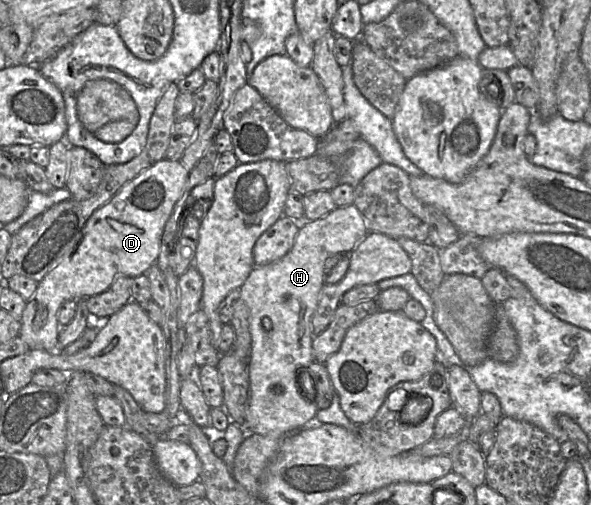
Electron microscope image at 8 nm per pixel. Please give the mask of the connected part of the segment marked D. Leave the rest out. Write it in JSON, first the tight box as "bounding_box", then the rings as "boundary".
{"bounding_box":[19,158,189,351],"boundary":[[[164,158],[125,184],[108,202],[90,215],[78,233],[75,244],[65,251],[57,260],[56,266],[38,282],[35,293],[26,302],[19,336],[30,350],[57,351],[60,329],[57,314],[65,301],[77,301],[102,293],[119,276],[134,278],[147,274],[148,269],[157,261],[166,222],[183,193],[189,173],[180,160]]]}

